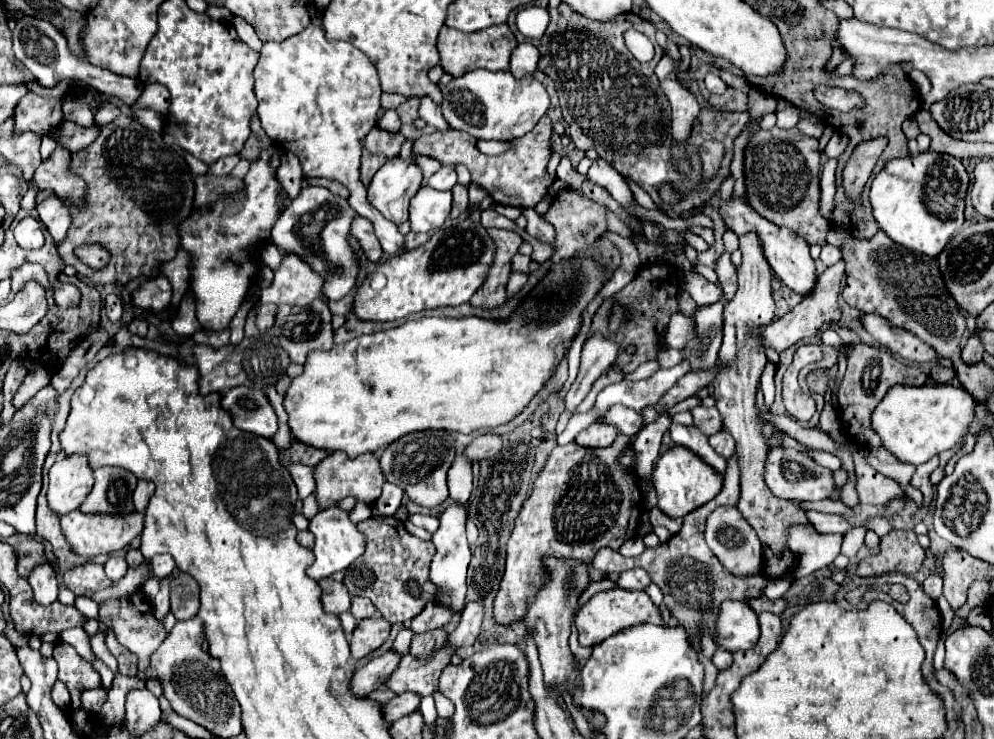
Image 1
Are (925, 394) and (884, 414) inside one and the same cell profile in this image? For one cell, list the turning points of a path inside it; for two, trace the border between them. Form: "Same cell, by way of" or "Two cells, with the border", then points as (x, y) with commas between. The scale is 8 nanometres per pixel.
Same cell, by way of (905, 401), (889, 419)

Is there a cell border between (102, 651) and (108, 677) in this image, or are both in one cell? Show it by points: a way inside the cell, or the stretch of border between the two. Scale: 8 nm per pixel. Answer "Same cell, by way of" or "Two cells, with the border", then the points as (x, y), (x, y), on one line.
Two cells, with the border (97, 658), (100, 658), (103, 662), (106, 662), (106, 665), (108, 665), (110, 669), (113, 669), (113, 672), (115, 672)

